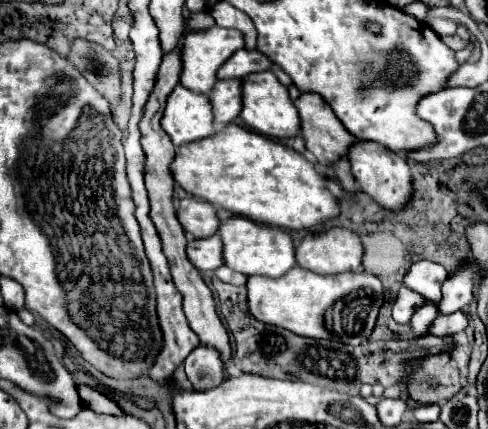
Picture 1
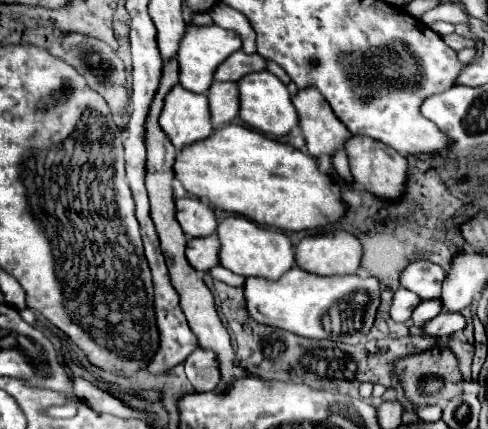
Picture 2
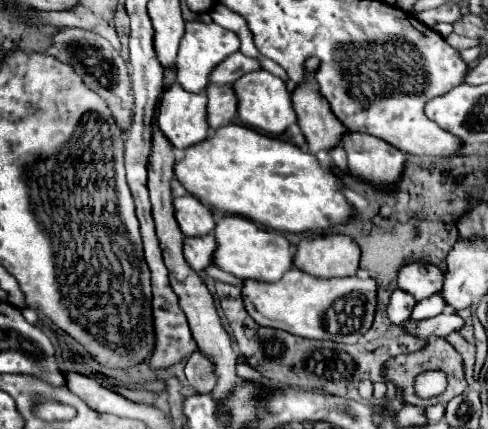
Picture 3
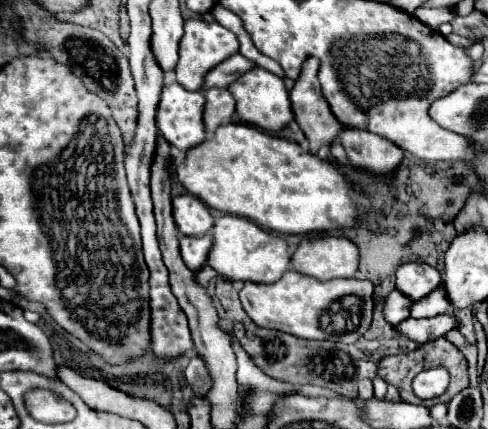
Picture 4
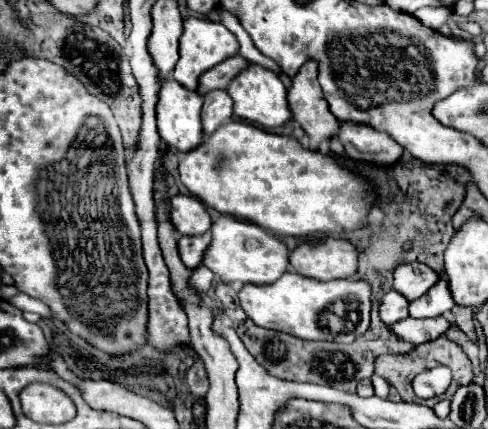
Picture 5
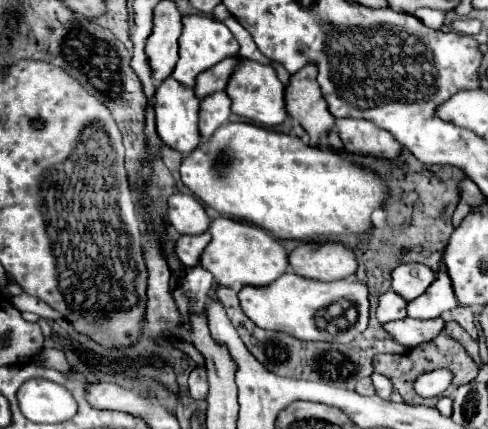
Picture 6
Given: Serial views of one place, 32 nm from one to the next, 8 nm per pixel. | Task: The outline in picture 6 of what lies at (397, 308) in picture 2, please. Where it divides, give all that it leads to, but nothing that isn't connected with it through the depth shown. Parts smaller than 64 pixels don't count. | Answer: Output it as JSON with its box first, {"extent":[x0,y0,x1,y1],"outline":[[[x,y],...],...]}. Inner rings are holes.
{"extent":[376,290,406,324],"outline":[[[388,290],[386,294],[380,296],[380,304],[378,304],[378,310],[376,310],[376,316],[382,324],[386,322],[394,322],[394,320],[402,320],[406,318],[406,300],[396,294],[394,290]]]}

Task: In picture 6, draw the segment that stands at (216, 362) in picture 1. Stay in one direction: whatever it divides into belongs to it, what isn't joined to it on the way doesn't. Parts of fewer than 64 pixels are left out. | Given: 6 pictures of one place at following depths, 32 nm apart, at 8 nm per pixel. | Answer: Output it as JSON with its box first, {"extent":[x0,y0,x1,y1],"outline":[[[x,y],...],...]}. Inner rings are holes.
{"extent":[188,366,208,400],"outline":[[[196,366],[190,372],[188,384],[190,384],[190,396],[194,400],[204,400],[208,396],[208,376],[204,372],[204,366]]]}

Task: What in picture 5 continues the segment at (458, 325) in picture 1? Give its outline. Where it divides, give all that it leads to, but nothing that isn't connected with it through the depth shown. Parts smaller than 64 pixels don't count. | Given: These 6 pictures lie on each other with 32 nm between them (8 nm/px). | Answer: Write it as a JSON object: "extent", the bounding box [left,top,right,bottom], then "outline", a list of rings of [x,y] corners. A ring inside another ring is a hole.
{"extent":[392,316,452,344],"outline":[[[436,316],[436,318],[426,318],[426,320],[416,320],[416,318],[404,318],[396,324],[392,324],[392,332],[402,338],[408,340],[412,344],[424,344],[428,340],[436,340],[438,336],[442,336],[448,328],[452,326],[452,322],[444,316]]]}

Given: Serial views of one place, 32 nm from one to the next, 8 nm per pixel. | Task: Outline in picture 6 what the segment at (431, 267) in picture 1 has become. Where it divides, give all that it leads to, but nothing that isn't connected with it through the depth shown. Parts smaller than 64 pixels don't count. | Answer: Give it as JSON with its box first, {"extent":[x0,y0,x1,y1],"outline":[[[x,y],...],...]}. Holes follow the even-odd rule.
{"extent":[392,264,436,302],"outline":[[[400,264],[392,272],[392,290],[410,302],[424,294],[434,278],[436,274],[424,264]]]}

